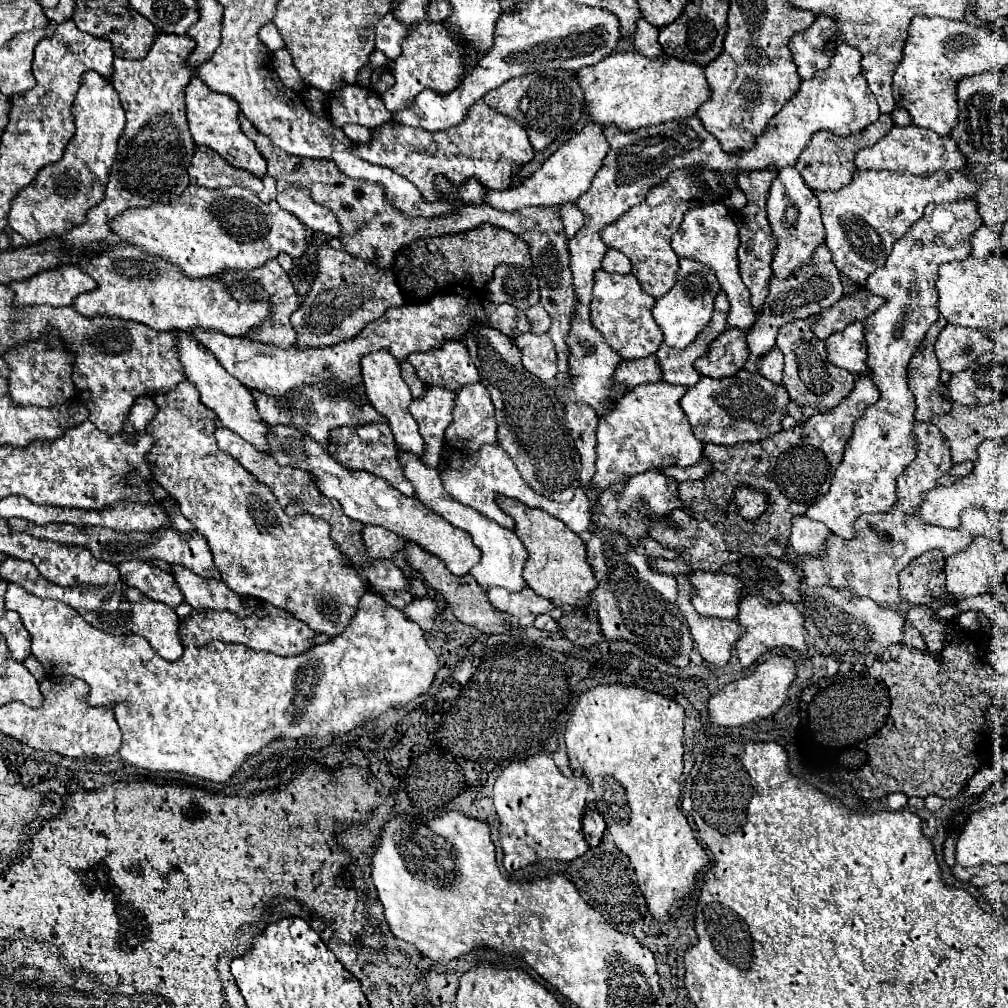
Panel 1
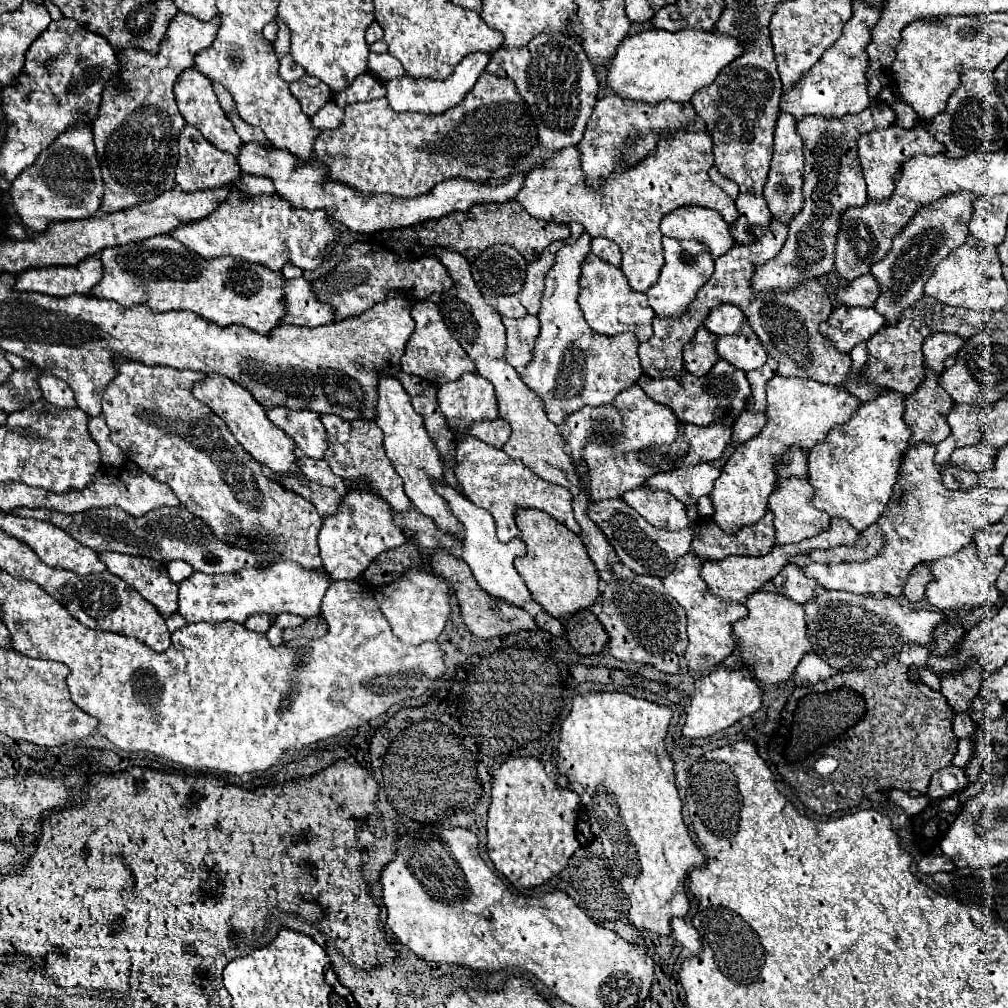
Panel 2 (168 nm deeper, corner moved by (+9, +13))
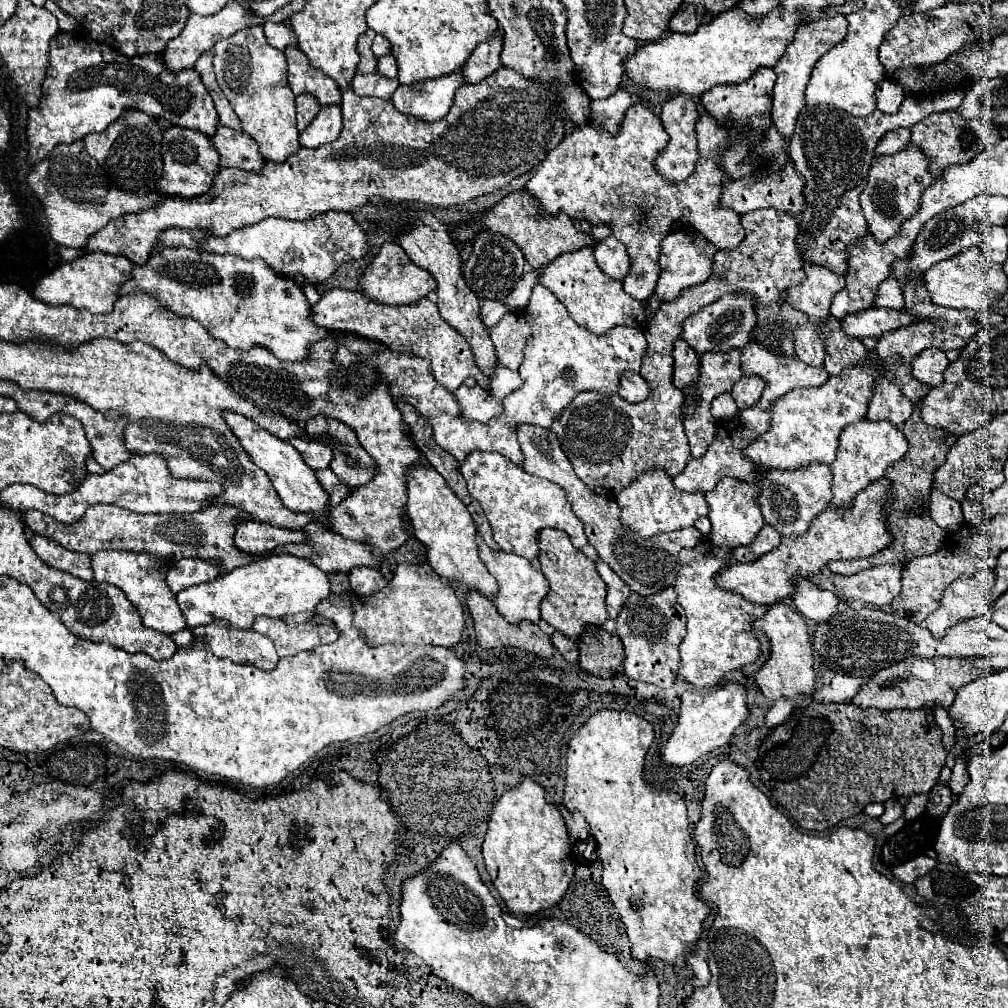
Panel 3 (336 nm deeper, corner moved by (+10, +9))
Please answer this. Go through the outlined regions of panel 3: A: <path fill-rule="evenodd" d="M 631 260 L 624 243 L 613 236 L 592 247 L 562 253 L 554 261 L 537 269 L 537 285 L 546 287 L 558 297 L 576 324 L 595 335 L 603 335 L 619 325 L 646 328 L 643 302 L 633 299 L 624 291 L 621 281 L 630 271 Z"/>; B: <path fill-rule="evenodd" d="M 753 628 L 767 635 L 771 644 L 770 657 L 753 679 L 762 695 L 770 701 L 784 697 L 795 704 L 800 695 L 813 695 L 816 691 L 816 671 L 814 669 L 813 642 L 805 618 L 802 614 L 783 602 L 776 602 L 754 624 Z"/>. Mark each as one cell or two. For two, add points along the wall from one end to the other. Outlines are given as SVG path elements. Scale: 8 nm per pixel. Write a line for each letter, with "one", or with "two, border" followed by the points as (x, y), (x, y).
A: two, border (593, 248), (592, 252), (596, 264), (606, 274), (620, 282)
B: one

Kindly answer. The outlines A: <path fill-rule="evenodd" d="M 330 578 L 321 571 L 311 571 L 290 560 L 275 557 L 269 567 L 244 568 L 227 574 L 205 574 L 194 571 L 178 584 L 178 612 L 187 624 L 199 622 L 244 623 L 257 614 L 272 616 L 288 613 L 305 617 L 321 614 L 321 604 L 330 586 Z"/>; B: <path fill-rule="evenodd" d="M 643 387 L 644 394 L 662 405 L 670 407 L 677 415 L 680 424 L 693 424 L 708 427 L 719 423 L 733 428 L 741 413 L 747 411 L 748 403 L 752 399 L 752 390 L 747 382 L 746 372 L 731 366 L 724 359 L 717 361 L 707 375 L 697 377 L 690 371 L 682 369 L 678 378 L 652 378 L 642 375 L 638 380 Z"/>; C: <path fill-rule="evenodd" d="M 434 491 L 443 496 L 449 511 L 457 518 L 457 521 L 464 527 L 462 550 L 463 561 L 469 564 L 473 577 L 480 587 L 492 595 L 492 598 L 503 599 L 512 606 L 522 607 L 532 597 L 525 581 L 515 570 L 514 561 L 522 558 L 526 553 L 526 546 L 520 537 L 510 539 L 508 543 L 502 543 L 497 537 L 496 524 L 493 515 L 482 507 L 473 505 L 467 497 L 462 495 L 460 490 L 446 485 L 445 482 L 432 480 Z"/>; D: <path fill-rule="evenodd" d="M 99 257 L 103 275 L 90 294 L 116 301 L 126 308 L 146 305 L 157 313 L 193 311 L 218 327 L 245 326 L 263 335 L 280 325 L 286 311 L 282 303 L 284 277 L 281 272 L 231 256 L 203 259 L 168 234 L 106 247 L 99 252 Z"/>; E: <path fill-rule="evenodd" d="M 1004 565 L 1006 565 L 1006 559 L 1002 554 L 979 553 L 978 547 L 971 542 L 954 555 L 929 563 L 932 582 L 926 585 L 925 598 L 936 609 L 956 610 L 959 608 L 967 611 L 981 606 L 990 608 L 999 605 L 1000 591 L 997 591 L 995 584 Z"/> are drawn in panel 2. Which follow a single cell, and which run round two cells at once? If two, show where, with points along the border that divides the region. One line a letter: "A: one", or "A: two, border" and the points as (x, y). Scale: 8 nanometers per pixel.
A: one
B: one
C: one
D: one
E: one

